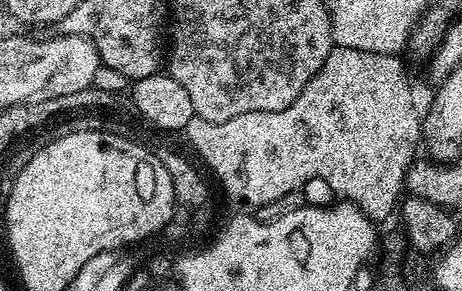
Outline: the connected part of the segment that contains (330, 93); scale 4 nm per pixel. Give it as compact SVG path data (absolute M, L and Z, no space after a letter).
M334 46L333 51L327 57L327 61L323 61L323 69L319 73L315 73L315 77L311 77L311 81L305 86L303 93L299 93L297 100L287 109L282 111L256 111L254 115L243 113L239 117L231 117L231 121L223 121L222 123L212 123L194 117L184 129L184 138L189 138L189 143L197 150L198 157L217 174L222 189L237 203L246 203L249 207L265 207L268 203L273 203L276 199L291 194L296 187L303 186L308 179L322 179L337 194L337 197L354 203L368 219L380 221L380 219L387 218L392 211L394 214L398 210L403 199L405 174L409 167L414 166L413 154L416 153L417 147L419 151L423 143L421 137L423 111L422 108L417 108L417 103L413 100L413 91L409 88L409 79L405 76L405 67L399 60L400 58L397 55L367 53L363 49L347 49L346 47Z

